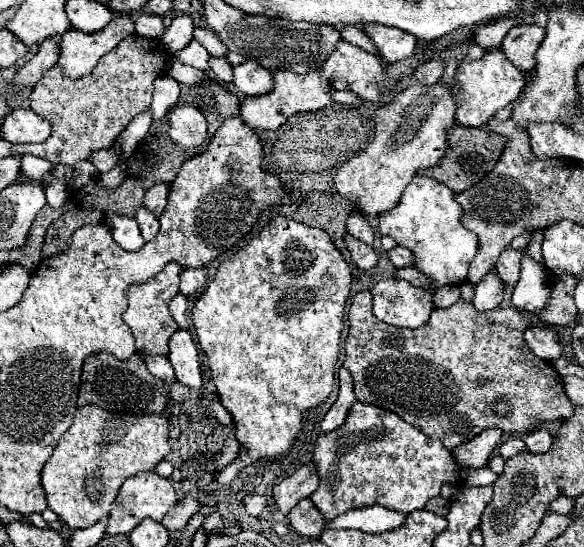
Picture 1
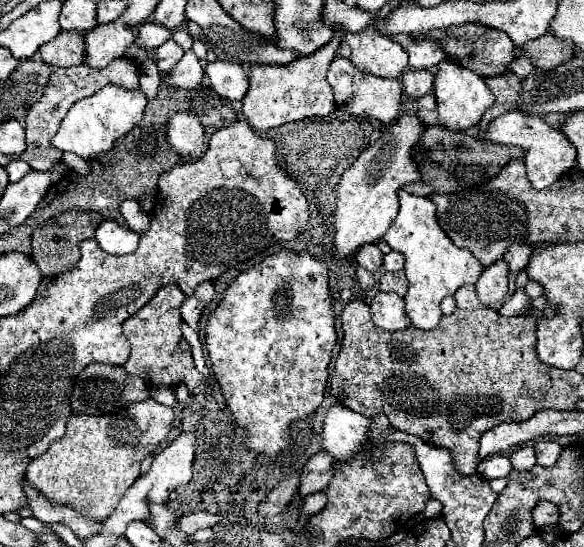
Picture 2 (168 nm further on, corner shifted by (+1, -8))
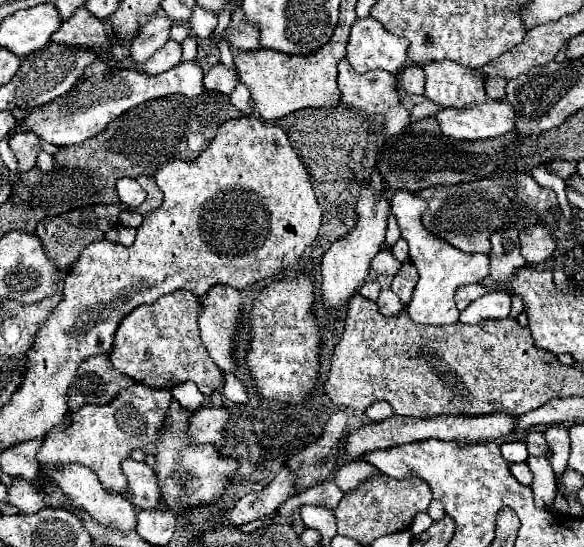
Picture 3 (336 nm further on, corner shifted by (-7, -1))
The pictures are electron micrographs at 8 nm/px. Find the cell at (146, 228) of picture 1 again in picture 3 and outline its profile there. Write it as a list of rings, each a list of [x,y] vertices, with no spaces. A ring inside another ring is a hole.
[[[121,178],[115,188],[117,188],[117,196],[121,204],[139,206],[145,200],[145,190],[133,178]]]

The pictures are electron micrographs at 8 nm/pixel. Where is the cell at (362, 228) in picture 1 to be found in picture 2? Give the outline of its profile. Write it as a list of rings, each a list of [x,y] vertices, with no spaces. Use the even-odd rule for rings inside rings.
[[[367,243],[367,247],[359,247],[359,251],[355,253],[355,259],[361,267],[375,273],[377,267],[383,263],[383,253],[379,251],[379,247],[375,243]]]

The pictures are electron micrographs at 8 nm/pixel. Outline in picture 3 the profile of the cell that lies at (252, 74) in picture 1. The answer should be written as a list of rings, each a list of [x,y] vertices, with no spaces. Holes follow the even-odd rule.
[[[217,64],[209,68],[209,72],[203,76],[203,88],[221,92],[221,94],[231,94],[237,84],[237,74],[233,70],[227,70],[223,64]]]

